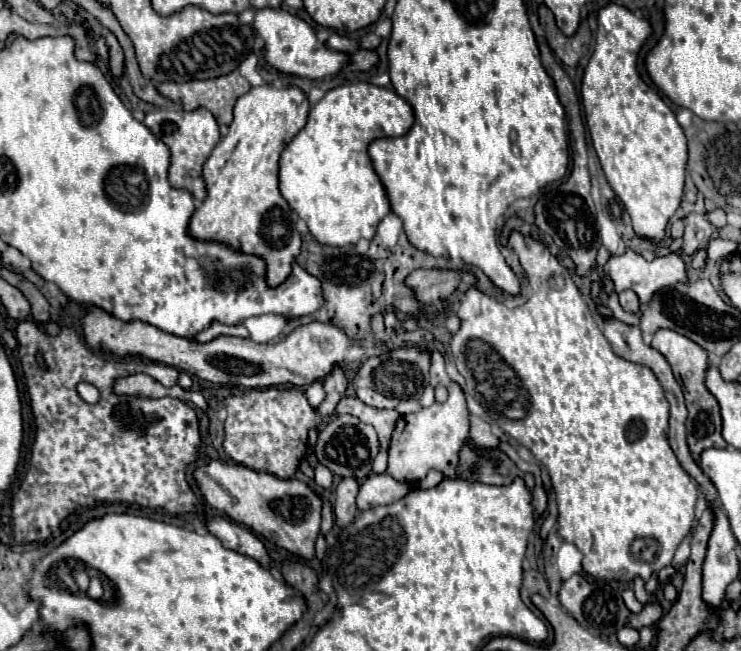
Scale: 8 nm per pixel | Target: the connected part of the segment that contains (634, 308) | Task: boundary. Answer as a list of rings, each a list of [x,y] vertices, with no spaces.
[[[624,290],[624,292],[620,294],[620,306],[622,306],[626,312],[636,314],[636,312],[638,312],[638,296],[636,296],[632,290]]]

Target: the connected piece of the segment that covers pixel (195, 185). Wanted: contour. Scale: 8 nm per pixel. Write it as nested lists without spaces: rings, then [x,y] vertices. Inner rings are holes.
[[[196,108],[196,110],[152,110],[146,114],[144,124],[154,132],[154,136],[158,136],[168,148],[170,148],[170,184],[174,188],[186,188],[194,194],[196,200],[204,200],[206,198],[206,184],[202,178],[202,166],[206,162],[206,158],[210,156],[212,148],[218,144],[220,140],[220,130],[218,130],[218,122],[216,118],[206,110],[206,108]]]

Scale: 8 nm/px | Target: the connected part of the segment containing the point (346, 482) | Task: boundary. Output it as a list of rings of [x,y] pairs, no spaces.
[[[342,478],[342,482],[336,486],[334,516],[338,528],[346,528],[358,514],[356,494],[358,494],[358,482],[354,478]]]

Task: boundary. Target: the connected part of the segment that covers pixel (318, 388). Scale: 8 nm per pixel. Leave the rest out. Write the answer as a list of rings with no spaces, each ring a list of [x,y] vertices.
[[[320,380],[314,382],[314,384],[310,384],[310,386],[304,390],[304,394],[306,394],[306,398],[308,398],[308,402],[310,402],[312,408],[318,408],[318,406],[322,404],[322,400],[326,398],[326,392],[324,392],[324,386],[322,386]]]

